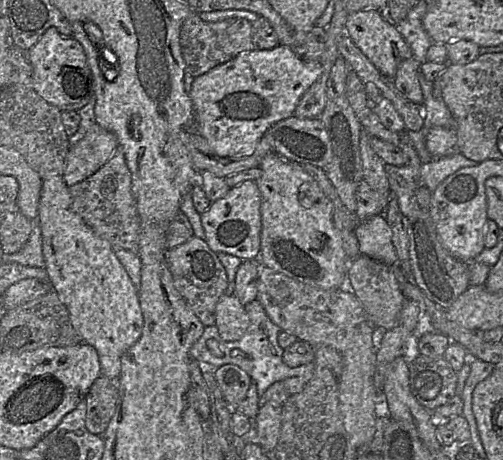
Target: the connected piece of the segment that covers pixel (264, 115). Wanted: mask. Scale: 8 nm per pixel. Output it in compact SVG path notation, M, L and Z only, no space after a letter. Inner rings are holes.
M280 43L271 49L241 52L206 73L194 77L189 96L193 103L196 131L207 140L218 156L250 155L259 139L274 123L294 115L302 95L321 73L319 60L302 60L290 47Z

